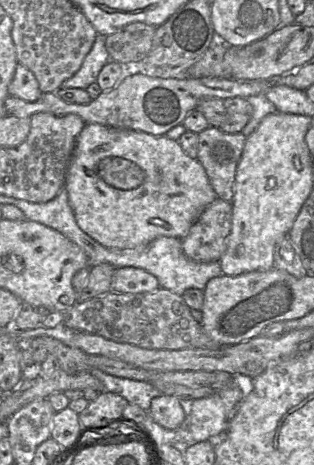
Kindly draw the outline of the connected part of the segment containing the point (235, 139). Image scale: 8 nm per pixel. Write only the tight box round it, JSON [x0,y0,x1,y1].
[197,126,245,204]

